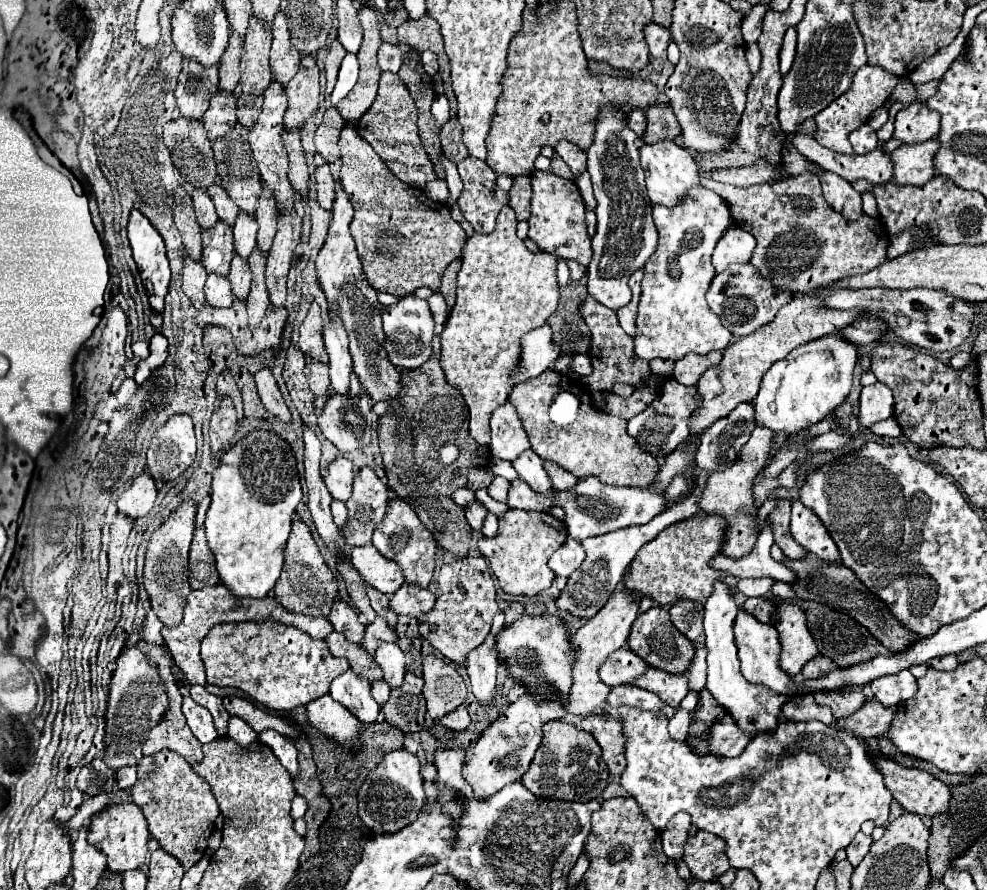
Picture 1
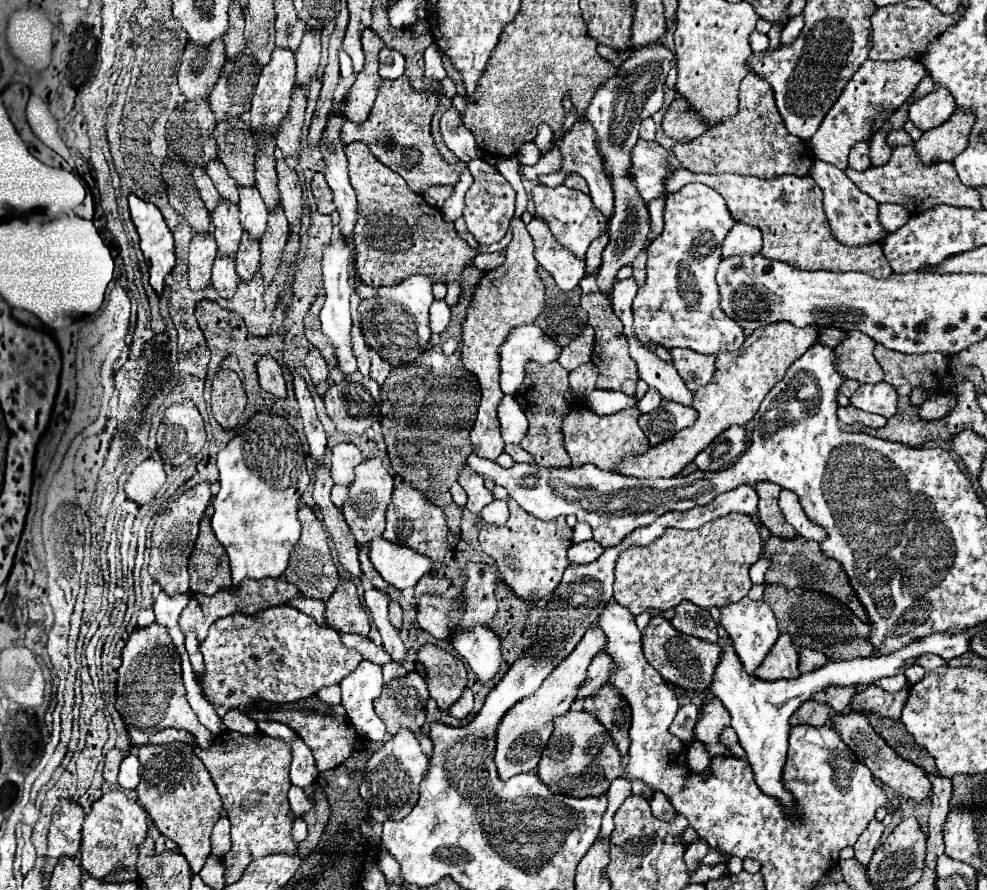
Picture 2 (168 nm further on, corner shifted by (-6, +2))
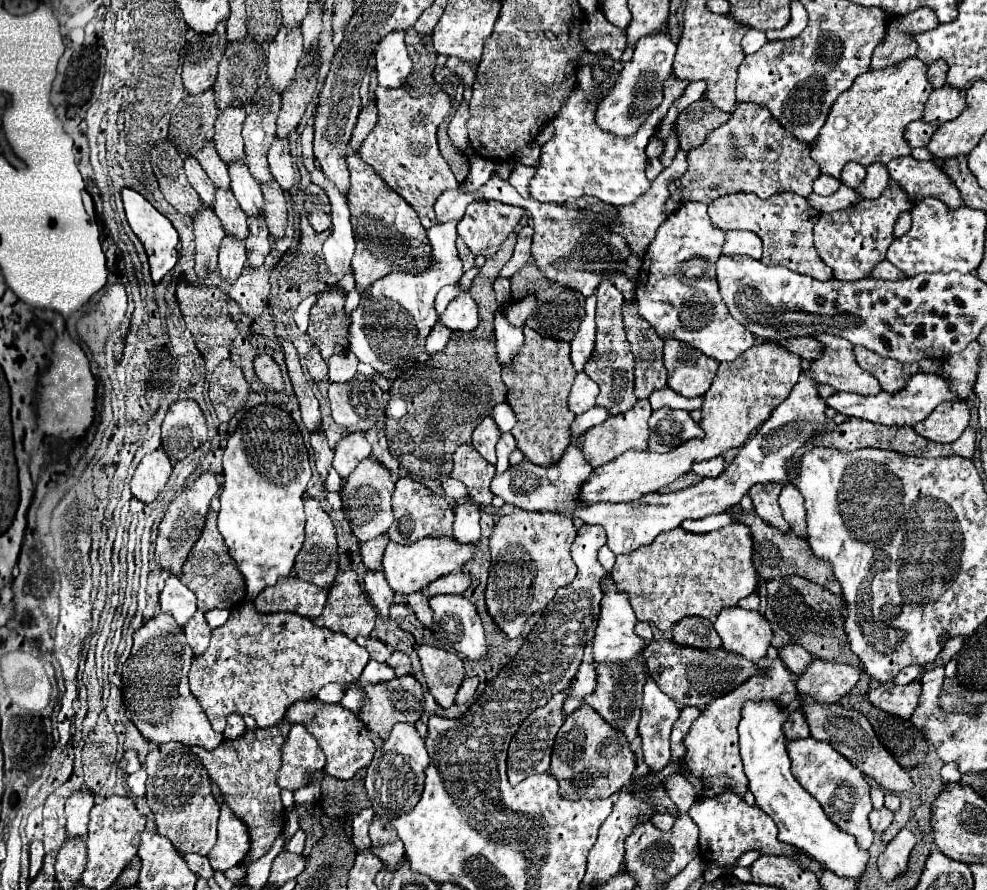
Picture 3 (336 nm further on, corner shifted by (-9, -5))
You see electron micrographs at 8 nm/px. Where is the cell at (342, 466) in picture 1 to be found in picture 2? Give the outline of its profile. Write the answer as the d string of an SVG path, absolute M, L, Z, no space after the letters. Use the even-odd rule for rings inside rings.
M348 442L348 444L336 444L332 448L332 478L336 484L350 484L352 476L354 476L354 468L356 464L362 462L360 450Z

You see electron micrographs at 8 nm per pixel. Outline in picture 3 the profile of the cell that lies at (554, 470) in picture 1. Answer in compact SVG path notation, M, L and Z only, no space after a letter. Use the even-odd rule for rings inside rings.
M523 327L525 345L515 355L509 371L503 371L503 383L507 385L507 403L515 411L517 425L513 437L517 449L535 465L549 467L557 463L571 443L571 423L575 413L569 411L567 397L577 371L569 359L569 343L549 337L541 337L537 331Z

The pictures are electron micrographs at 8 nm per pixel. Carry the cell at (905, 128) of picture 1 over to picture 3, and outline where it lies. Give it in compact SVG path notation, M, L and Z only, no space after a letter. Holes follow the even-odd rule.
M943 85L939 89L933 89L929 95L929 101L925 103L923 121L929 125L943 125L951 119L955 119L965 109L965 93L959 89L951 89L949 85Z

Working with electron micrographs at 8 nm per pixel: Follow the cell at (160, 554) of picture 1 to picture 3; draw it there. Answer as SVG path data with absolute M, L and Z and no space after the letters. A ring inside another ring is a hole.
M203 473L191 487L187 487L181 495L177 495L171 501L163 521L159 523L159 535L157 535L157 541L155 541L155 563L161 569L181 577L181 567L183 567L191 547L195 545L195 541L201 535L201 529L203 529L203 523L205 523L205 515L209 511L209 503L217 495L217 489L219 489L217 477L213 473Z

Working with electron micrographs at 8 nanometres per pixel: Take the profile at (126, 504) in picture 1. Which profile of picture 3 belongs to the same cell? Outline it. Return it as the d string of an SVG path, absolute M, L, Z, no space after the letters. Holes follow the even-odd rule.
M155 451L145 455L131 479L131 493L143 501L143 503L153 503L161 489L167 485L171 475L171 463L165 453Z

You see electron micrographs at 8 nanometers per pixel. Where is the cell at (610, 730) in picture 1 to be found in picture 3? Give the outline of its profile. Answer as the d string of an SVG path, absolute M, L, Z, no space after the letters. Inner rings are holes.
M623 661L619 665L599 665L593 663L597 669L597 689L593 695L589 695L585 701L589 707L593 707L613 729L623 731L627 741L631 743L637 737L637 723L639 723L639 715L641 715L641 699L643 699L643 681L645 681L645 661Z

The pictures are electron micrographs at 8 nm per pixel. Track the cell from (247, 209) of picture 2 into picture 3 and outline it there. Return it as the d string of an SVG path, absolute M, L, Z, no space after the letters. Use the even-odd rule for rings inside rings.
M231 163L229 167L231 191L247 217L263 217L263 193L259 183L251 177L245 163Z

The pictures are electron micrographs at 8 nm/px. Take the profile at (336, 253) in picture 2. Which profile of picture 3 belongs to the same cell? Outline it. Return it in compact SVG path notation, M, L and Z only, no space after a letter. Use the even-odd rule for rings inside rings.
M327 181L325 183L325 193L329 195L331 201L331 235L323 243L323 255L325 255L325 265L331 275L343 275L345 271L351 269L351 257L355 253L355 237L353 237L353 227L351 227L351 215L349 215L349 205L347 199Z

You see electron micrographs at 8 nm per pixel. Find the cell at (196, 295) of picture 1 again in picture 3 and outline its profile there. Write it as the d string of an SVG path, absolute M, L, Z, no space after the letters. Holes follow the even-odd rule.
M203 205L199 215L193 219L195 229L195 273L199 279L205 279L217 269L217 253L225 231L219 223L219 217Z

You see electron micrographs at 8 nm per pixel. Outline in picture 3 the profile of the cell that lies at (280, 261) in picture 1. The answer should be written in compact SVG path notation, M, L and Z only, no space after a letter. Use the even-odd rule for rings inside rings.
M275 137L267 157L269 157L269 167L275 181L283 187L285 193L289 193L295 185L295 169L293 169L293 161L289 153L289 141Z

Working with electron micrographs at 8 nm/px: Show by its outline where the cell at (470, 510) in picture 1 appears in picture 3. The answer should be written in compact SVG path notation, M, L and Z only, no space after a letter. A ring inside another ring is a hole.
M461 445L453 455L453 477L467 485L469 497L481 505L489 507L493 493L489 489L489 483L495 475L495 465L481 459L481 455L473 449L473 445Z

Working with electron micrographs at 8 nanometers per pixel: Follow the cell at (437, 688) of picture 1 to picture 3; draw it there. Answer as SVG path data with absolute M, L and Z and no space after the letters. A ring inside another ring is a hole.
M431 645L419 647L419 659L429 693L441 707L451 707L465 679L463 661L455 653Z

